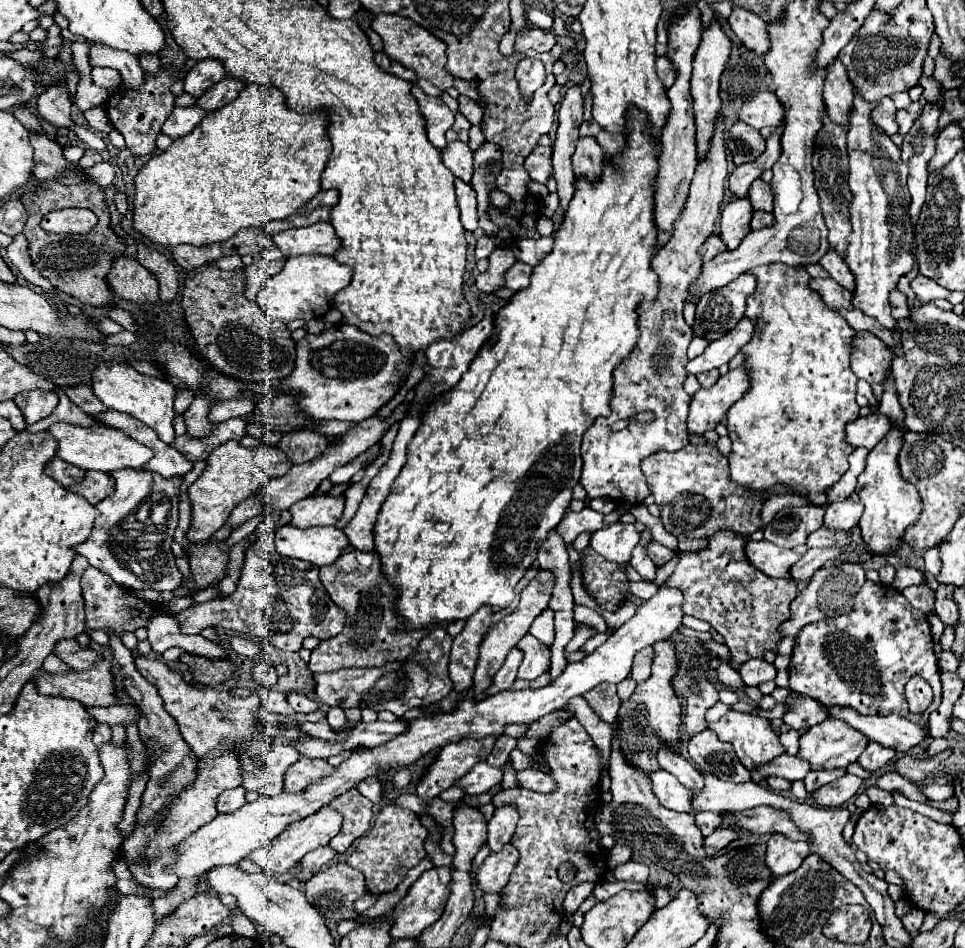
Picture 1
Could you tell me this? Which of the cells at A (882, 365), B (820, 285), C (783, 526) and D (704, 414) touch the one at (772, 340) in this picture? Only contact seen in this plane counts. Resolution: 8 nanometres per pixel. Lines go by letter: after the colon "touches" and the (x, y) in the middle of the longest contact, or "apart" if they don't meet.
A: touches (850, 357)
B: touches (819, 295)
C: touches (817, 505)
D: touches (745, 393)

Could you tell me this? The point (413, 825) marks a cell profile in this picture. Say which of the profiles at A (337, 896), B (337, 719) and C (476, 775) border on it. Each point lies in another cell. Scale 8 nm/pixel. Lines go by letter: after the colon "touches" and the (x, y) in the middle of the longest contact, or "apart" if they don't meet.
A: touches (360, 871)
B: apart
C: apart

